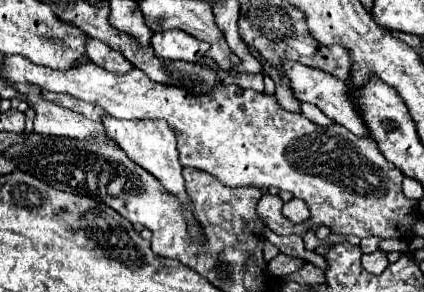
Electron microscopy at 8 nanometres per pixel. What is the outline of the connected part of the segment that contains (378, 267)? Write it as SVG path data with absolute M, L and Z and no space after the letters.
M377 250L377 252L373 252L373 254L363 254L361 264L363 264L363 268L365 268L367 272L371 272L371 274L381 274L381 272L389 266L387 254L385 254L383 250Z

